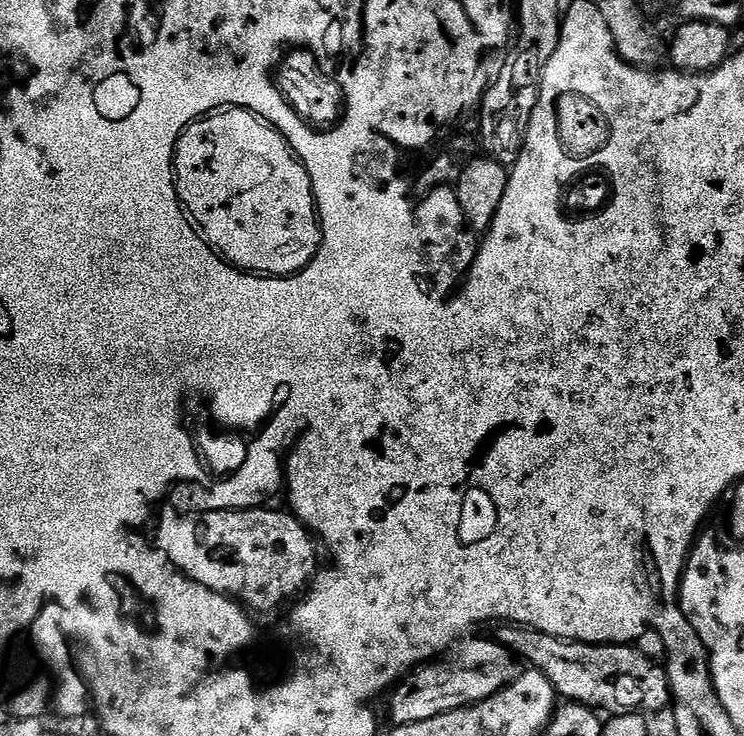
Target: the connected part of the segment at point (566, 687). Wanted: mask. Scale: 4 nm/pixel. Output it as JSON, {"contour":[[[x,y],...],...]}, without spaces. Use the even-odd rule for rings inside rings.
{"contour":[[[507,622],[501,623],[499,627],[500,629],[494,633],[496,643],[505,644],[525,665],[546,674],[550,686],[554,686],[557,697],[565,701],[585,704],[593,710],[605,708],[608,714],[625,712],[649,714],[648,712],[660,712],[667,704],[669,707],[673,703],[667,667],[640,653],[632,644],[585,644],[583,640],[559,640],[550,632],[539,632],[527,626],[517,626]]]}

